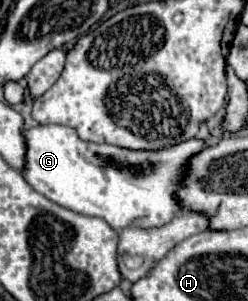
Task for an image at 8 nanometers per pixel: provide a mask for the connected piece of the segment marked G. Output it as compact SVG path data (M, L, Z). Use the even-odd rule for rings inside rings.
M36 125L24 129L28 143L24 179L50 201L80 215L100 217L112 229L162 227L184 211L176 191L188 175L188 163L204 147L204 139L188 139L158 151L124 149L106 143L82 141L72 127Z

